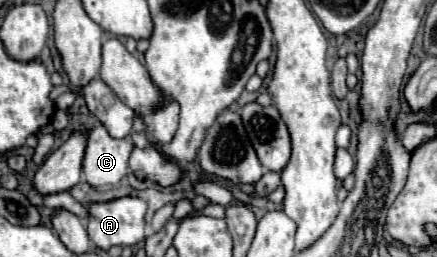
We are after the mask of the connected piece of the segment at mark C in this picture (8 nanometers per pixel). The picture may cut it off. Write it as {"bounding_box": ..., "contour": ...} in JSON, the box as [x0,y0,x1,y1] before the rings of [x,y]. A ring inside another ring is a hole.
{"bounding_box":[83,124,133,186],"contour":[[[97,124],[87,132],[87,150],[83,156],[83,176],[91,186],[117,184],[127,174],[127,162],[133,144],[127,138],[111,138]]]}

